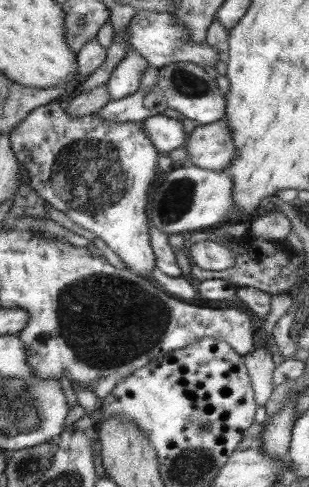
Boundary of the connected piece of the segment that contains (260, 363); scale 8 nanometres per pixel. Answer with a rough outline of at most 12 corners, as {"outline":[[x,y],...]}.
{"outline":[[267,347],[245,355],[258,406],[272,393],[274,361]]}

